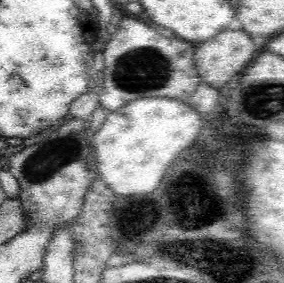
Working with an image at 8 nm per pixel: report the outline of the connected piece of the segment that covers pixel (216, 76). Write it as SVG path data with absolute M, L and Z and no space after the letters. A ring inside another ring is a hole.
M235 25L233 29L228 28L206 41L200 42L200 46L194 49L195 70L202 83L219 90L232 79L232 74L241 73L259 51L254 46L252 38L243 29Z

